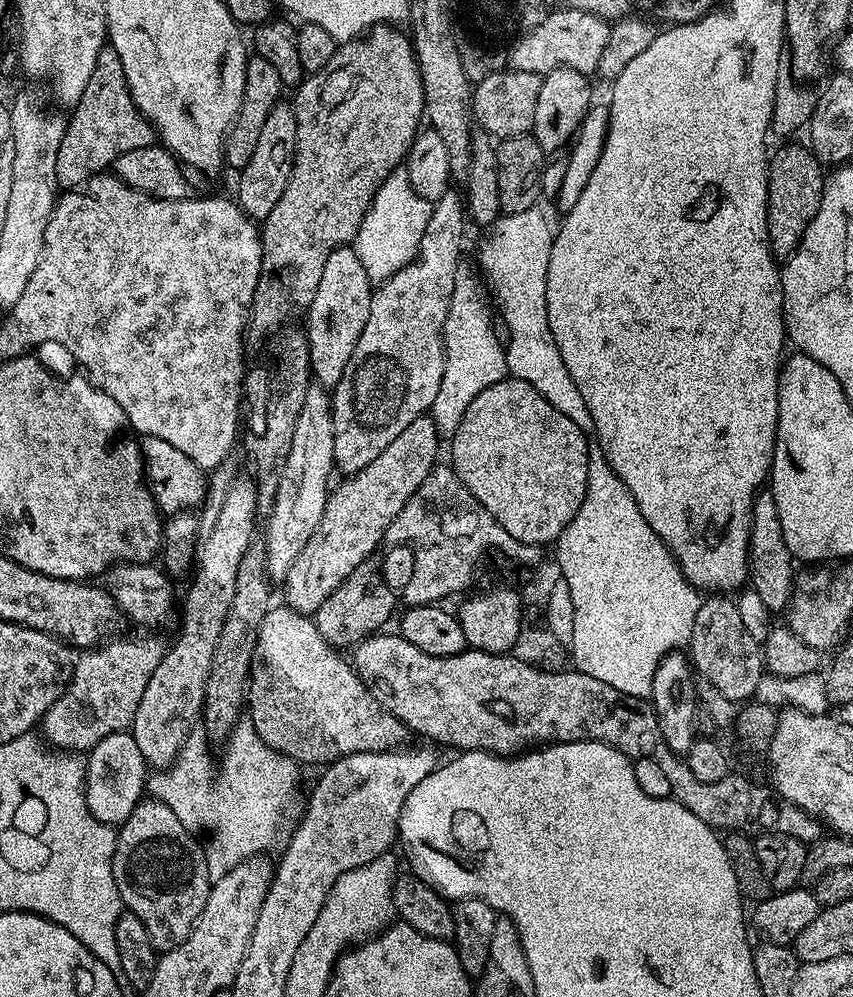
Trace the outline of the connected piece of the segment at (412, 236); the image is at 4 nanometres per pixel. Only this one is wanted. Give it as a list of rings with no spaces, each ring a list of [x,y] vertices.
[[[394,171],[384,179],[374,194],[372,206],[366,210],[362,226],[358,226],[354,241],[358,262],[362,262],[362,270],[366,270],[371,280],[388,280],[415,258],[431,213],[432,204],[412,189],[407,171]]]

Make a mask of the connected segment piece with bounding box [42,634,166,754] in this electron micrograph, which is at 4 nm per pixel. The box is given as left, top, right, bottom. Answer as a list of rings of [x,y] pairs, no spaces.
[[[144,634],[148,636],[128,636],[125,640],[116,640],[117,638],[109,639],[107,642],[101,643],[99,646],[95,648],[89,648],[87,650],[81,651],[79,655],[75,657],[74,660],[74,671],[72,674],[72,678],[68,683],[68,687],[65,688],[63,694],[58,697],[58,699],[54,702],[54,706],[50,706],[50,710],[46,713],[42,721],[42,729],[44,728],[44,732],[42,731],[42,736],[45,741],[53,749],[63,750],[68,754],[87,754],[91,751],[94,745],[102,740],[102,738],[106,738],[107,735],[112,732],[122,732],[132,727],[132,719],[134,718],[134,714],[138,710],[138,704],[142,702],[142,694],[146,691],[146,684],[150,682],[150,678],[154,674],[154,670],[158,670],[158,664],[162,662],[162,658],[164,657],[166,651],[165,641],[160,641],[156,634]]]

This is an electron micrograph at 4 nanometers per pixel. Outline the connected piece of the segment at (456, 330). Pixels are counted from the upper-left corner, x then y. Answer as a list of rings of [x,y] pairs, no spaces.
[[[457,275],[452,305],[444,323],[444,373],[438,398],[434,398],[430,415],[441,437],[450,438],[458,430],[470,402],[490,386],[502,382],[508,375],[505,347],[494,338],[493,305],[481,277]]]

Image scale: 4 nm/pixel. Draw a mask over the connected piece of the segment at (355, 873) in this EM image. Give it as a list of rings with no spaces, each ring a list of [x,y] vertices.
[[[389,854],[374,858],[374,862],[366,862],[366,866],[358,866],[338,882],[330,890],[314,926],[310,926],[310,934],[302,938],[301,953],[328,952],[332,958],[339,957],[345,950],[372,939],[393,923],[396,916],[396,904],[392,901],[392,888],[396,885],[395,855]]]

